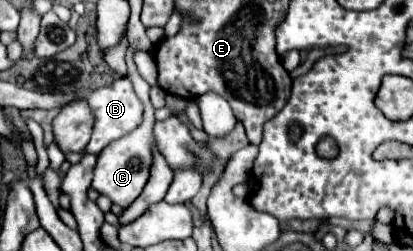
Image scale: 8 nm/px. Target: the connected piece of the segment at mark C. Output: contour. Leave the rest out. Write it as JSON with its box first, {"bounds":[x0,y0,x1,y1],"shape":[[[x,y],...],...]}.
{"bounds":[93,101,153,207],"shape":[[[147,101],[145,103],[145,119],[143,123],[131,131],[129,135],[125,135],[123,139],[117,139],[113,141],[111,145],[107,145],[101,153],[99,153],[99,159],[97,159],[97,165],[95,165],[95,179],[93,179],[93,189],[97,189],[101,195],[107,195],[115,205],[119,207],[129,207],[143,191],[147,179],[149,179],[149,169],[151,169],[151,149],[153,149],[153,135],[151,135],[151,129],[153,129],[153,107],[151,103]]]}

